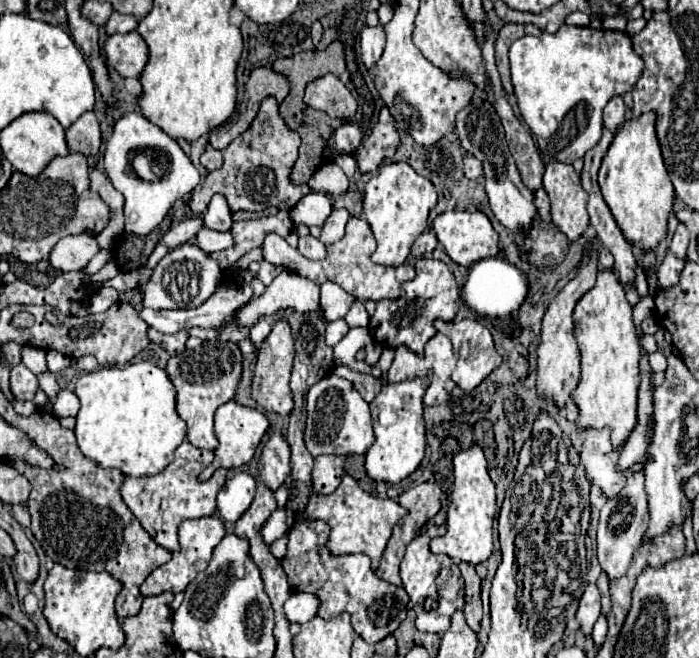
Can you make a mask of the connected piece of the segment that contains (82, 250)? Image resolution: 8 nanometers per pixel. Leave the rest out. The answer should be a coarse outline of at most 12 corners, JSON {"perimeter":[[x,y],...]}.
{"perimeter":[[69,235],[49,261],[59,271],[83,271],[99,249],[91,235]]}

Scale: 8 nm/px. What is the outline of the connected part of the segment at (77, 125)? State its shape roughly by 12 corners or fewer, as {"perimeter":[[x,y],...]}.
{"perimeter":[[83,113],[65,133],[69,153],[95,155],[99,121]]}

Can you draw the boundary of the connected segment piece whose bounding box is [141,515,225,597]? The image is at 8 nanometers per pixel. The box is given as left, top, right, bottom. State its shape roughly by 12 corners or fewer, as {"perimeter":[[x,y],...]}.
{"perimeter":[[215,515],[179,525],[181,549],[141,585],[145,597],[179,593],[223,539]]}

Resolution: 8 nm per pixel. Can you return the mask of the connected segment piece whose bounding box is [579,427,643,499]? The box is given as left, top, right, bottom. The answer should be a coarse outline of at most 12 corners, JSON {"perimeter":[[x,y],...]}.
{"perimeter":[[609,427],[583,429],[579,465],[605,499],[615,499],[641,463],[617,471],[621,447]]}

